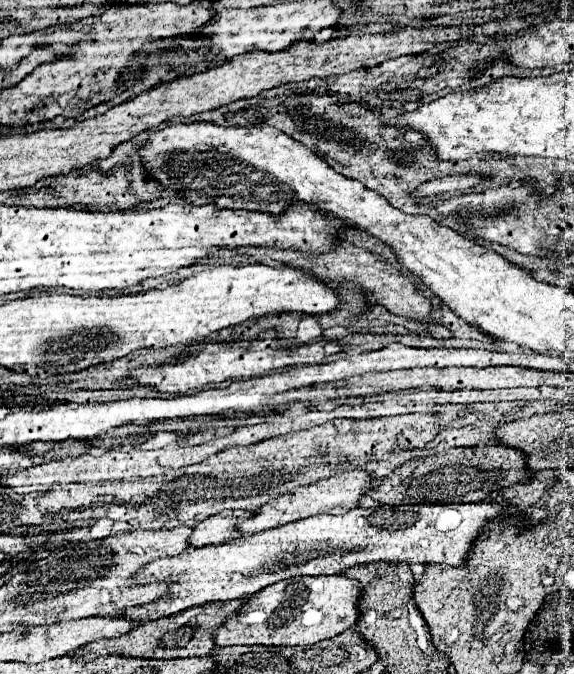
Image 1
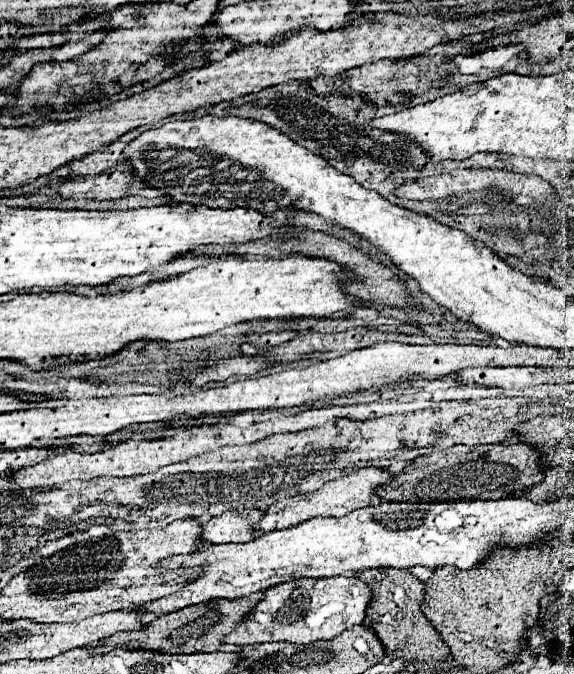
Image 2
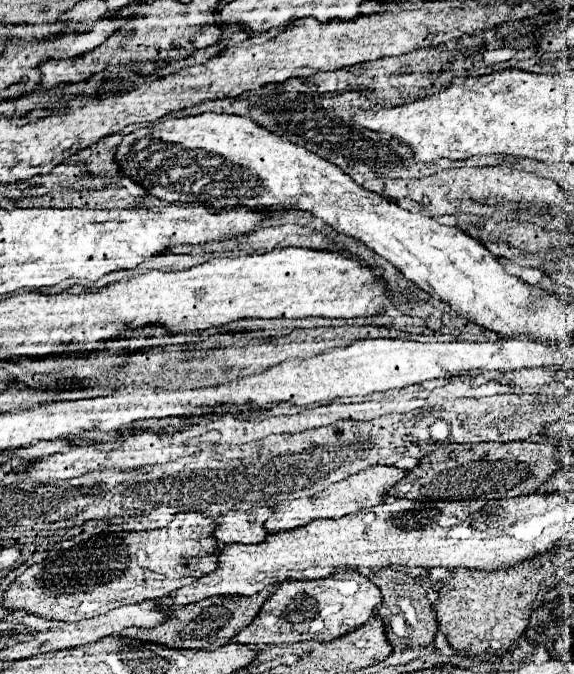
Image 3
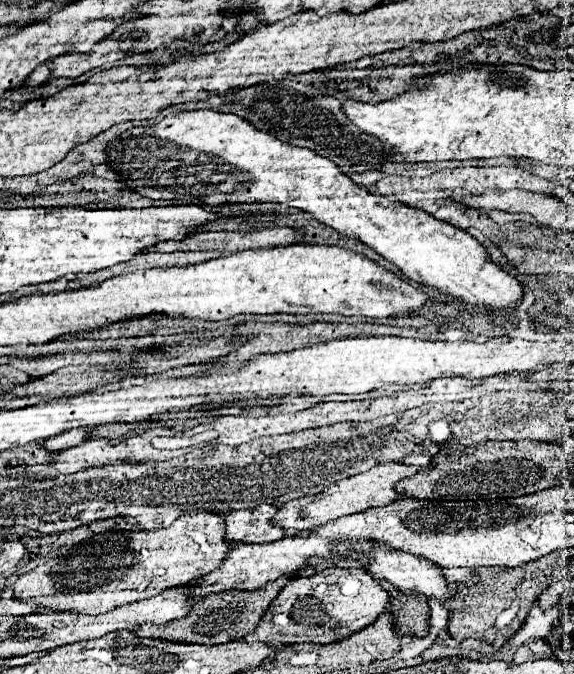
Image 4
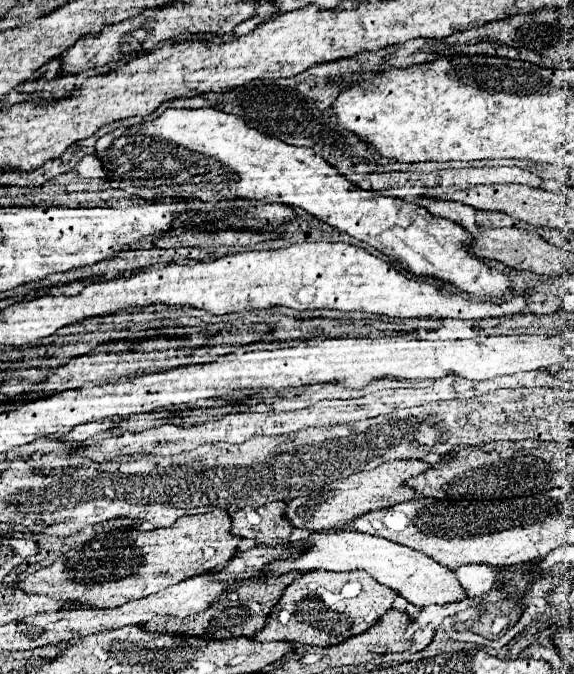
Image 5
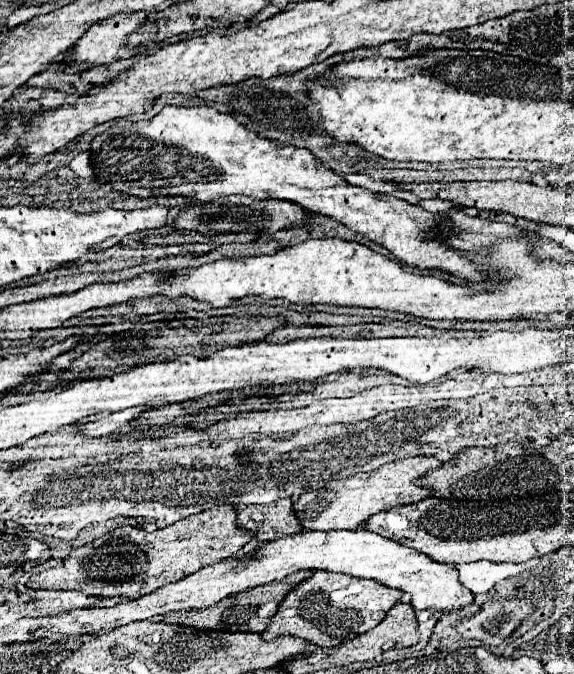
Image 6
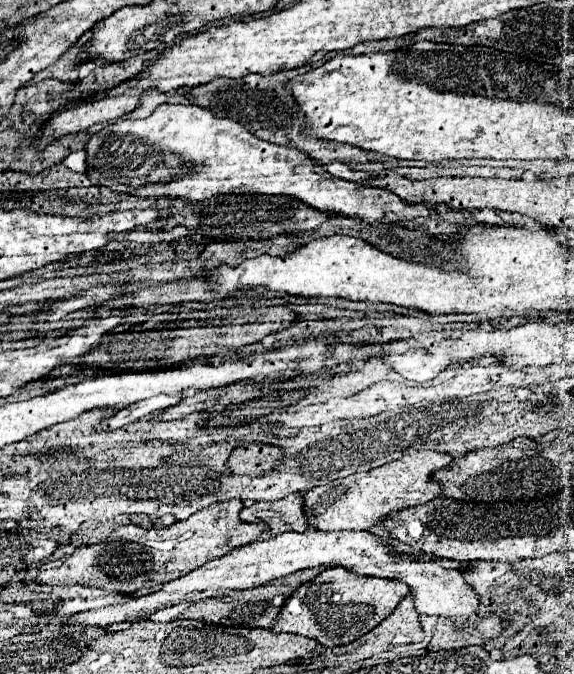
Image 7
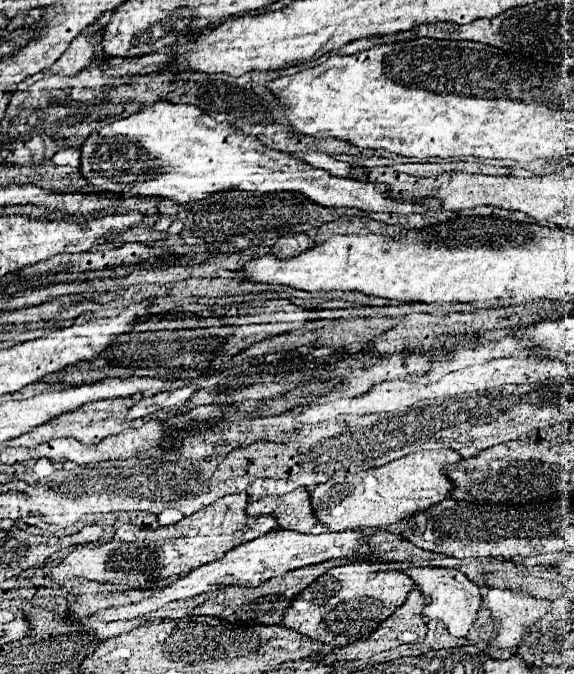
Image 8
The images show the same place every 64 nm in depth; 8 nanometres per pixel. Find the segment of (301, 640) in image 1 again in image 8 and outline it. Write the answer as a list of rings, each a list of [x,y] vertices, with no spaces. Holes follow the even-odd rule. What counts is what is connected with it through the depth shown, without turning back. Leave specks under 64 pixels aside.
[[[350,562],[328,570],[314,580],[306,592],[300,592],[292,600],[280,624],[332,646],[346,646],[368,636],[380,622],[384,622],[398,606],[404,604],[408,592],[414,588],[414,582],[404,572],[388,568],[390,564]]]

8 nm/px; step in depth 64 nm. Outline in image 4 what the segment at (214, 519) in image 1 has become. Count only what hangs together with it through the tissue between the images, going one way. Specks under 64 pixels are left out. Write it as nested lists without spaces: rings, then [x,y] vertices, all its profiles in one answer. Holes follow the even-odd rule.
[[[260,504],[254,510],[228,512],[224,516],[226,522],[224,538],[228,542],[246,542],[246,544],[268,544],[272,540],[282,540],[284,530],[270,522],[276,510],[278,508],[272,504]]]

